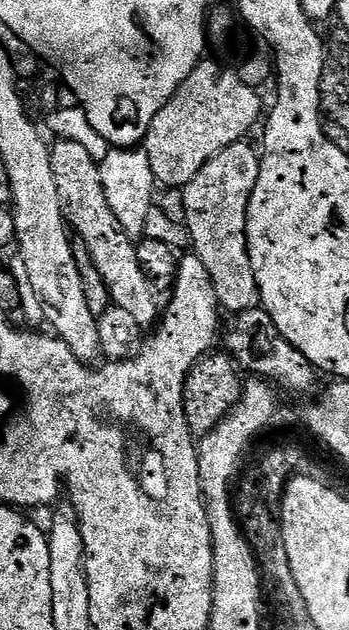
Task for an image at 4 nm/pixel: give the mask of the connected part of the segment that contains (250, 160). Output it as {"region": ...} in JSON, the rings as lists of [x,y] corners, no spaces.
{"region":[[[248,143],[226,147],[188,185],[183,186],[184,217],[189,235],[191,248],[196,256],[202,259],[206,271],[210,271],[212,286],[216,298],[220,300],[221,310],[229,311],[232,315],[255,309],[260,305],[260,292],[254,277],[252,264],[248,258],[248,204],[250,195],[258,183],[261,154],[256,153]]]}

